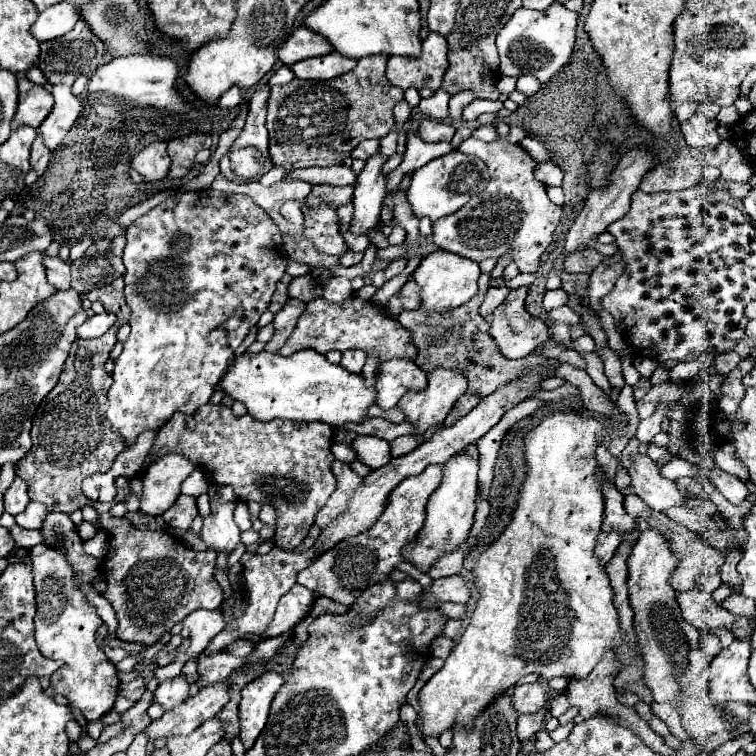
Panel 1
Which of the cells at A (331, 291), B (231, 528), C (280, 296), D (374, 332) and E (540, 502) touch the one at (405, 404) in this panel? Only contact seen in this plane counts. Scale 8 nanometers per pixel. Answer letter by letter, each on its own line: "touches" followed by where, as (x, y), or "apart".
A: apart
B: apart
C: apart
D: apart
E: apart

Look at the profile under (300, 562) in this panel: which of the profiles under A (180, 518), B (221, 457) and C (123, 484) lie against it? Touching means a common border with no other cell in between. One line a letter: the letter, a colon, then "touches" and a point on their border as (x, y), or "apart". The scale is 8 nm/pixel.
A: apart
B: touches (283, 549)
C: apart

